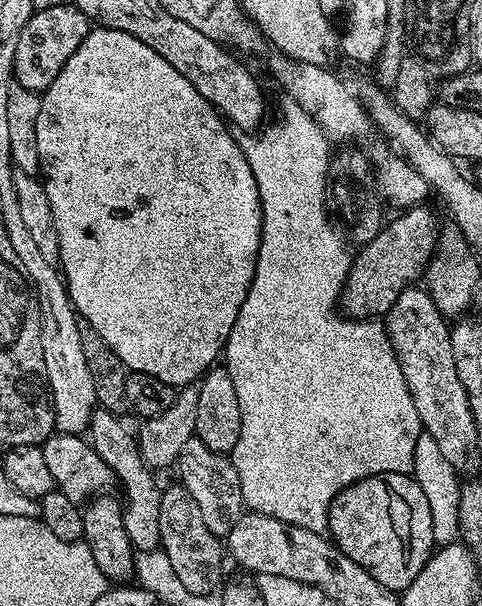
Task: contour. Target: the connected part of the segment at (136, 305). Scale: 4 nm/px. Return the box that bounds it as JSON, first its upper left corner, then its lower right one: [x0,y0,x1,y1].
[35,26,261,389]

